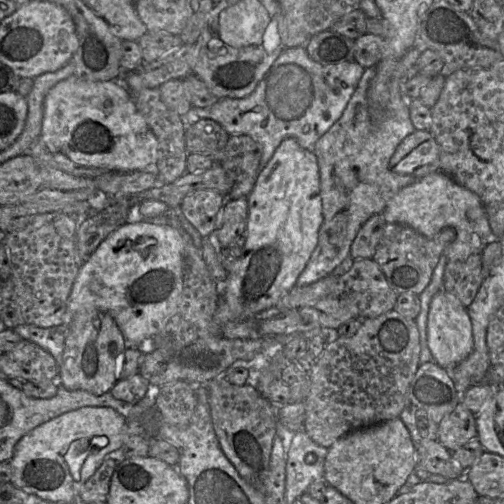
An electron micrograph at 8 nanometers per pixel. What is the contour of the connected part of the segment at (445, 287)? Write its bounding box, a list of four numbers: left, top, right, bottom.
[442,253,484,307]

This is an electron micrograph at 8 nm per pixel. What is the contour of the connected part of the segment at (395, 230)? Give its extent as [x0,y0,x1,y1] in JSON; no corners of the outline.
[371,223,446,295]

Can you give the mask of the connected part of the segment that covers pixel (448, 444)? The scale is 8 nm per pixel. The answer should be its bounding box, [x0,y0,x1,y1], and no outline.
[437,401,476,452]

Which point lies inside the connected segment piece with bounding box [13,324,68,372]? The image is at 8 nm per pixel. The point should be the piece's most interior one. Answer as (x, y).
(52, 339)

